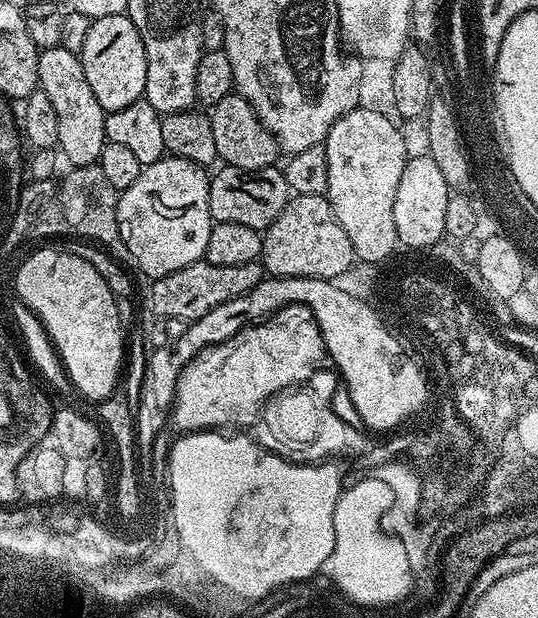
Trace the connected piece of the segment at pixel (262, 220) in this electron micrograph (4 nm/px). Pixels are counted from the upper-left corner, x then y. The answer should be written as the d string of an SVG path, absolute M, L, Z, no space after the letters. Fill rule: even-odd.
M220 166L216 170L216 173L211 173L208 182L208 201L213 221L239 222L242 226L267 230L289 202L290 189L279 167L242 170Z

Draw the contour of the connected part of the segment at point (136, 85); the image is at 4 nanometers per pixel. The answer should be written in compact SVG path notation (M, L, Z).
M128 14L95 17L88 25L78 55L86 74L86 82L90 82L90 90L94 90L94 98L98 98L98 106L102 106L105 113L122 110L122 106L130 106L130 102L143 97L146 86L146 50Z

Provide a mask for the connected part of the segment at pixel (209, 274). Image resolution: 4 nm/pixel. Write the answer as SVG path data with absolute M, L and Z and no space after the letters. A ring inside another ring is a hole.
M197 260L177 272L155 277L148 288L148 300L152 303L152 316L169 316L191 322L210 314L214 306L246 294L260 280L265 279L263 263L243 264L242 266L214 266L209 260Z

